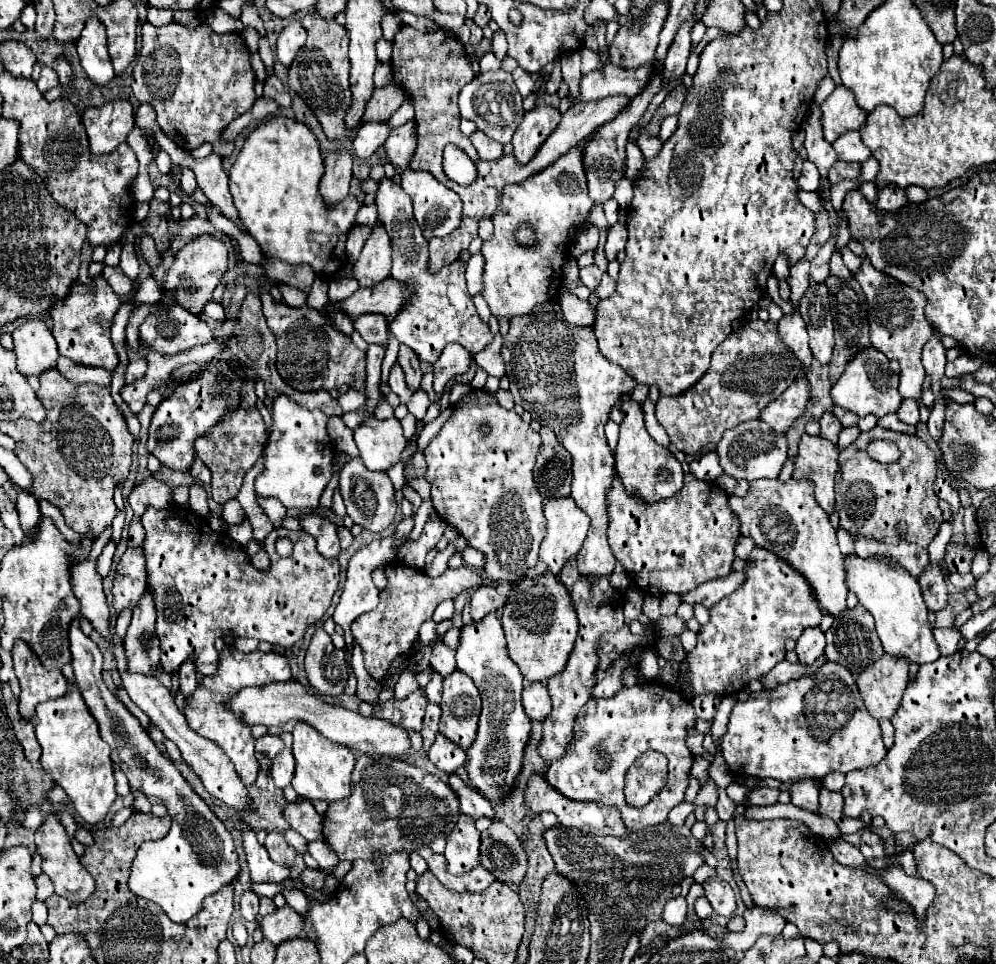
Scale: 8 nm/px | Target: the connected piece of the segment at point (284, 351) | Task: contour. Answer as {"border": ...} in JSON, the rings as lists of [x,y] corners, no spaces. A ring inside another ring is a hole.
{"border":[[[259,293],[259,297],[263,301],[267,325],[277,337],[277,371],[287,385],[297,391],[331,391],[347,387],[357,379],[365,379],[365,351],[357,349],[351,337],[343,335],[335,327],[327,327],[319,311],[273,303],[269,293]]]}

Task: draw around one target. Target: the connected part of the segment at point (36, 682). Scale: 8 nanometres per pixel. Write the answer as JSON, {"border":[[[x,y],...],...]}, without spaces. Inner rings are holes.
{"border":[[[15,643],[13,647],[13,663],[15,673],[21,683],[19,695],[19,713],[23,719],[35,719],[35,707],[43,701],[63,697],[67,693],[67,681],[61,671],[47,671],[35,659],[35,653],[27,643]]]}

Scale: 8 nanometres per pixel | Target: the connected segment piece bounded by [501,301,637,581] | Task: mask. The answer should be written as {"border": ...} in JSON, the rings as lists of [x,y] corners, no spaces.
{"border":[[[555,301],[535,307],[529,315],[511,319],[509,333],[503,337],[501,355],[515,405],[529,411],[543,427],[551,427],[559,443],[571,453],[571,499],[591,517],[589,535],[577,555],[577,567],[581,575],[593,581],[609,577],[615,567],[615,557],[607,543],[607,493],[615,479],[615,457],[605,439],[605,423],[615,403],[629,395],[637,383],[629,379],[619,365],[599,353],[593,329],[569,325]]]}

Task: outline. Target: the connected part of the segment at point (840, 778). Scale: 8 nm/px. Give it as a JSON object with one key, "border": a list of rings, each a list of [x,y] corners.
{"border":[[[835,773],[835,775],[829,775],[827,779],[823,779],[823,783],[821,783],[821,785],[823,785],[825,789],[829,789],[829,791],[841,791],[843,781],[845,781],[845,775]]]}

